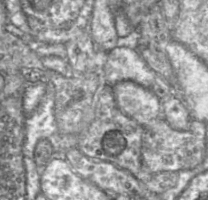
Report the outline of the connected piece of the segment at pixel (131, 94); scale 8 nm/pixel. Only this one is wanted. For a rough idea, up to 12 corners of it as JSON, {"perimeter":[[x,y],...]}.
{"perimeter":[[112,86],[118,108],[141,126],[162,115],[149,88]]}

